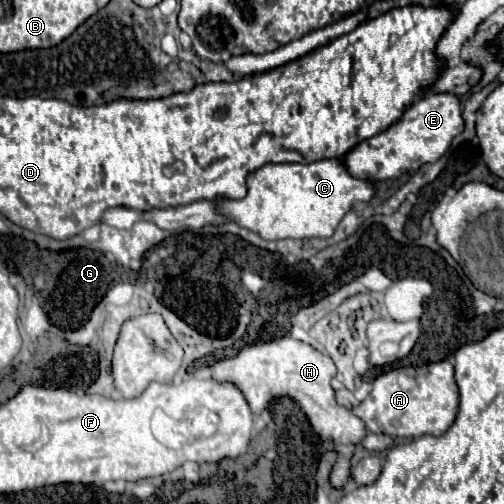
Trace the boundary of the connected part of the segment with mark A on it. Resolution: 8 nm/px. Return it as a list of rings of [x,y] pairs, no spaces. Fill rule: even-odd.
[[[444,359],[420,367],[402,367],[382,373],[376,377],[370,395],[352,411],[364,421],[370,433],[384,433],[390,437],[442,435],[456,419],[458,401],[454,365]]]

